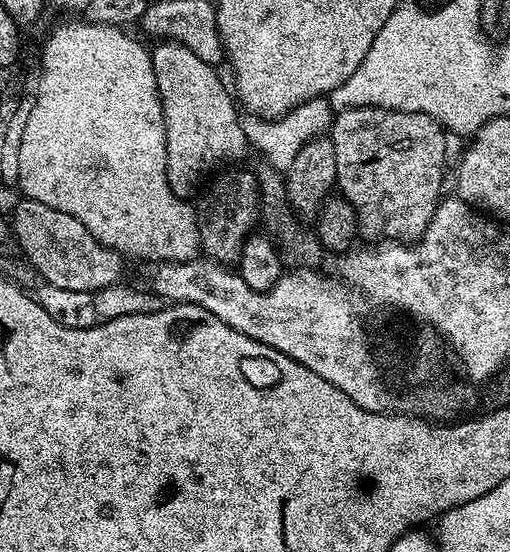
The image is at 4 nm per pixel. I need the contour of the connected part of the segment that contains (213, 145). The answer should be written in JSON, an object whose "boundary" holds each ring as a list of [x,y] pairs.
{"boundary":[[[173,40],[158,42],[152,48],[152,68],[155,69],[157,92],[164,113],[165,144],[167,145],[167,179],[171,191],[181,199],[188,200],[197,185],[213,170],[232,166],[246,152],[249,146],[236,100],[232,92],[227,91],[217,75],[217,69],[210,63],[200,60],[186,46]]]}

